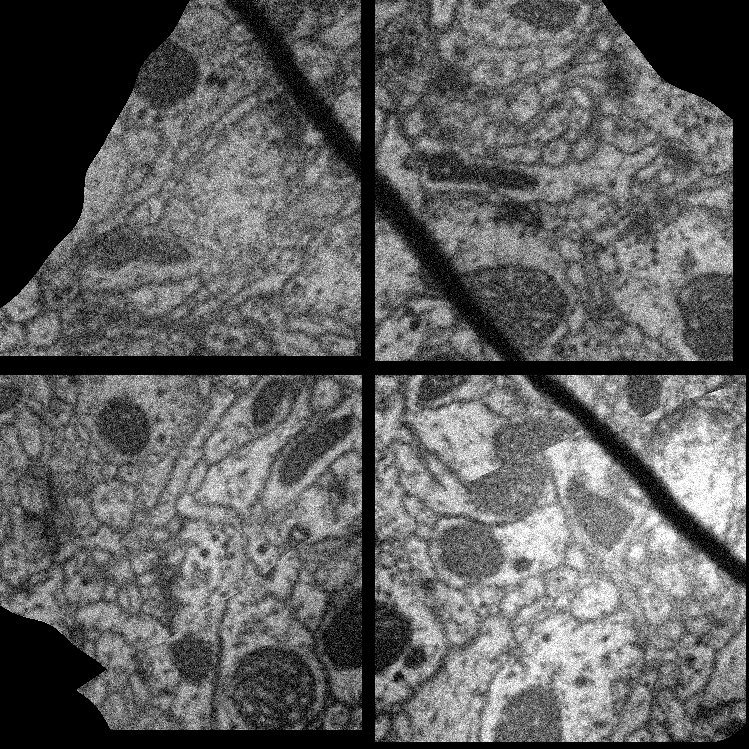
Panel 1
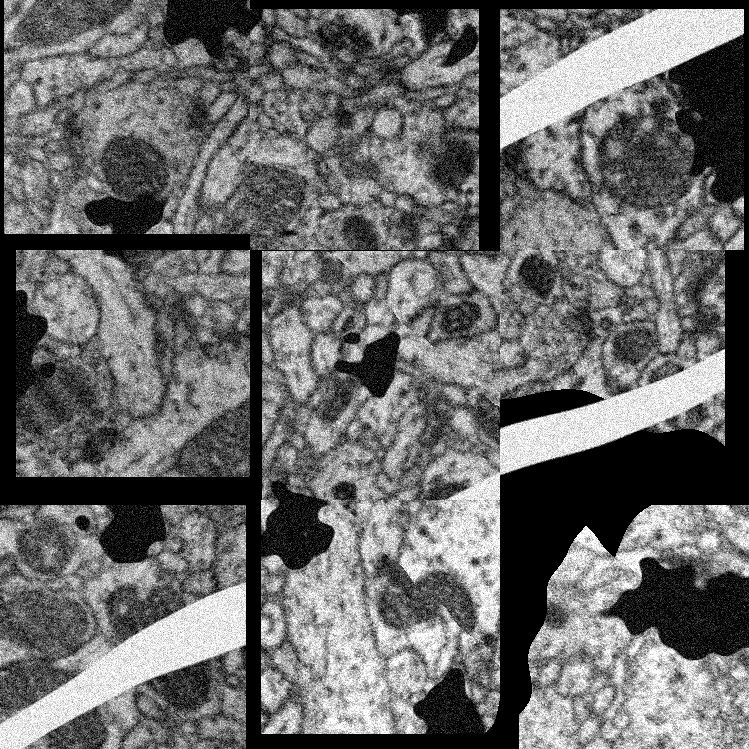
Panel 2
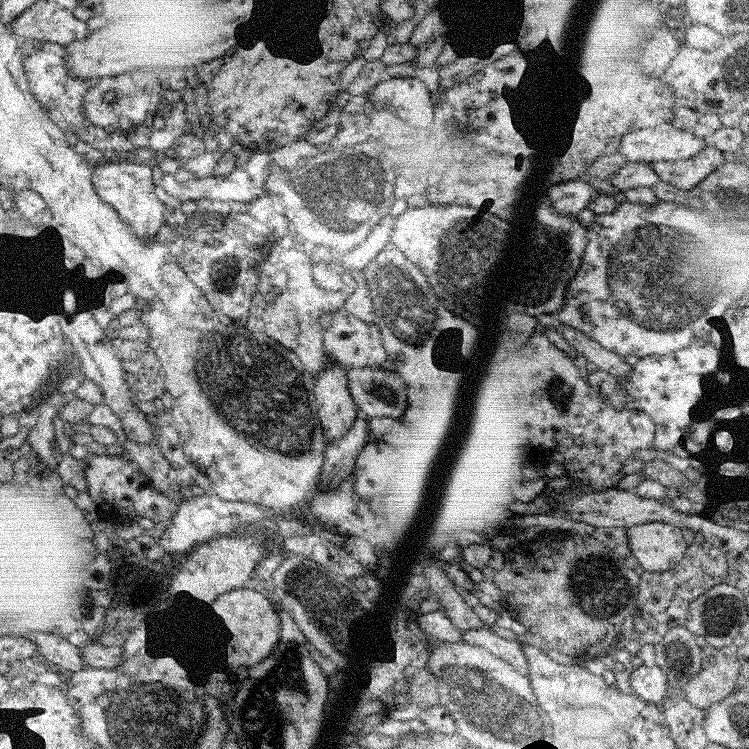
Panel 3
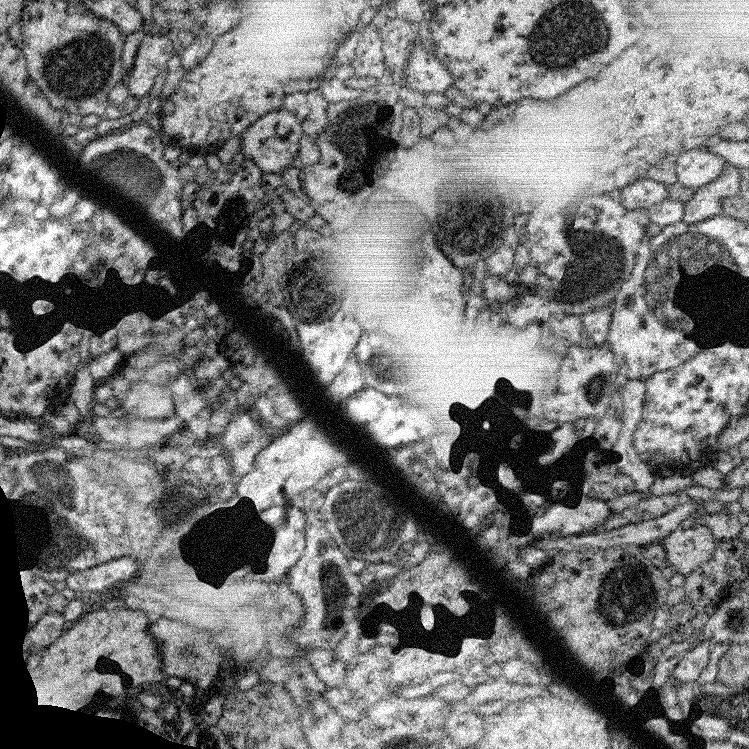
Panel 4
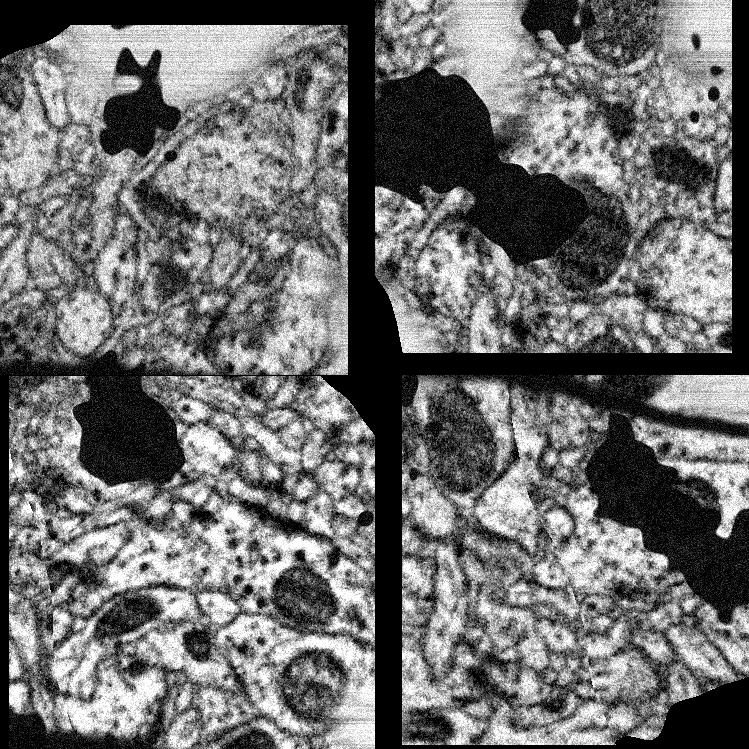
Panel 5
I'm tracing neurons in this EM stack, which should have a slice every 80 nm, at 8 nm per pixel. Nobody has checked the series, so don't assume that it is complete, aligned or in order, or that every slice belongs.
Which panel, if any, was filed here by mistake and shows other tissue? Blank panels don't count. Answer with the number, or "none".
none

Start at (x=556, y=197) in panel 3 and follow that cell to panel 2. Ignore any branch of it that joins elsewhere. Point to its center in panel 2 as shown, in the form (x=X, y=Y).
(x=269, y=626)

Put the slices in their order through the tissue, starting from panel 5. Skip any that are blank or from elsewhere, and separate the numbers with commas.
5, 1, 4, 2, 3

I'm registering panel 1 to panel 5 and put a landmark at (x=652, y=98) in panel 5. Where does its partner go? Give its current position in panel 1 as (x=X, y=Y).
(x=580, y=355)

